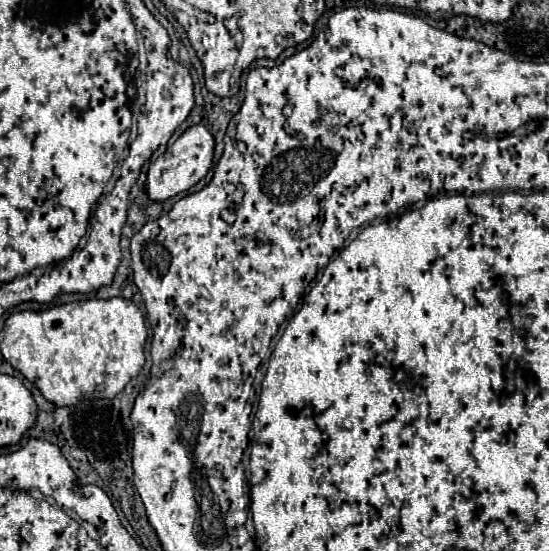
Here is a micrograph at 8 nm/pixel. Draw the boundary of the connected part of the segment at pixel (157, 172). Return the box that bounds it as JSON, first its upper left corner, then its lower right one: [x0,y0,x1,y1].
[146,124,214,202]

